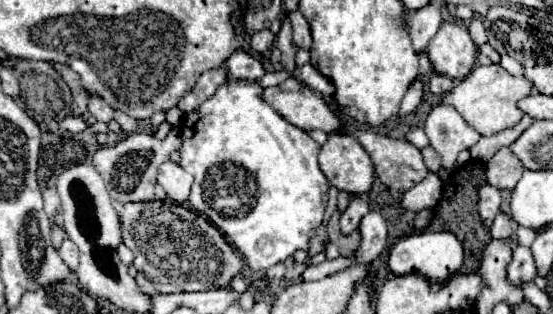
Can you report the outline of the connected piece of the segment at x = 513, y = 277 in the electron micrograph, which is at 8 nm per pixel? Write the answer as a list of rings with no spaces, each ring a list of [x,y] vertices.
[[[518,246],[508,264],[508,282],[514,286],[522,286],[536,278],[536,266],[532,258],[532,250],[526,246]]]

